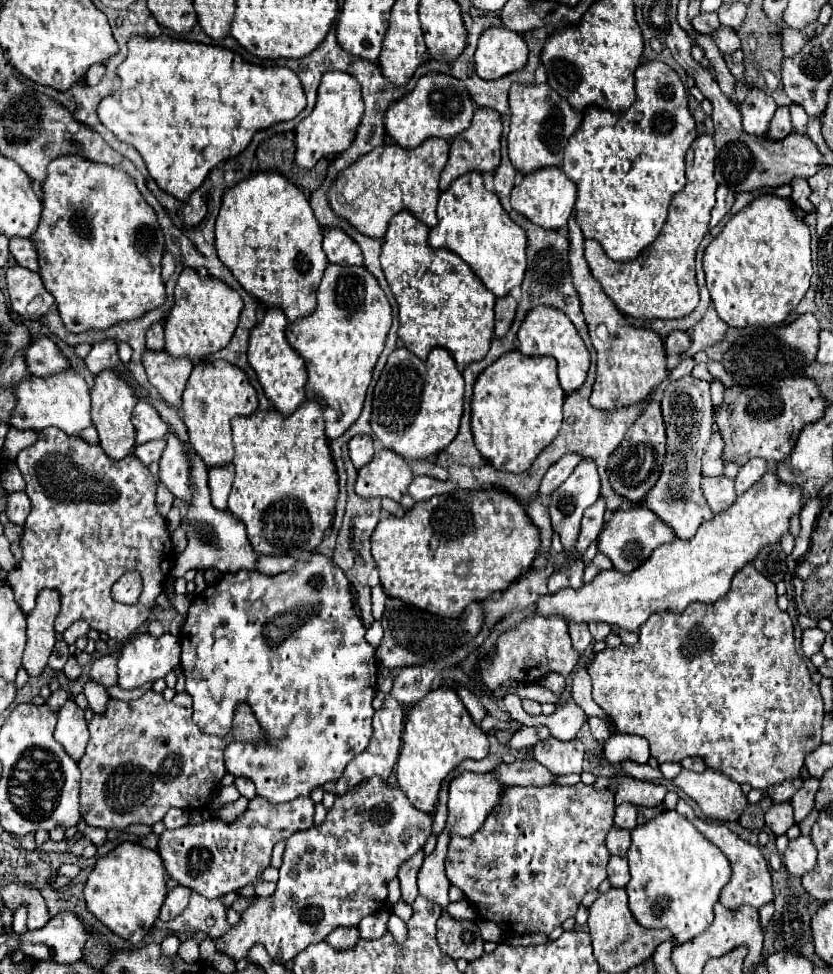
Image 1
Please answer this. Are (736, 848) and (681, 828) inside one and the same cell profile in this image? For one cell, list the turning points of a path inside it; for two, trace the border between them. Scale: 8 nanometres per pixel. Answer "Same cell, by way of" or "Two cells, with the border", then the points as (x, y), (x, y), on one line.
Two cells, with the border (675, 809), (678, 813), (692, 821), (698, 828), (698, 831), (703, 833), (703, 836), (708, 841), (711, 841), (728, 857), (732, 868), (731, 875)

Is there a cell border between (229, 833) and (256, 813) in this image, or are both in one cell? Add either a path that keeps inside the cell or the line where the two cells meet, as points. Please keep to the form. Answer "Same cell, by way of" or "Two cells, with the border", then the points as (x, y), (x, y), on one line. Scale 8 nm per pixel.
Same cell, by way of (242, 822)

